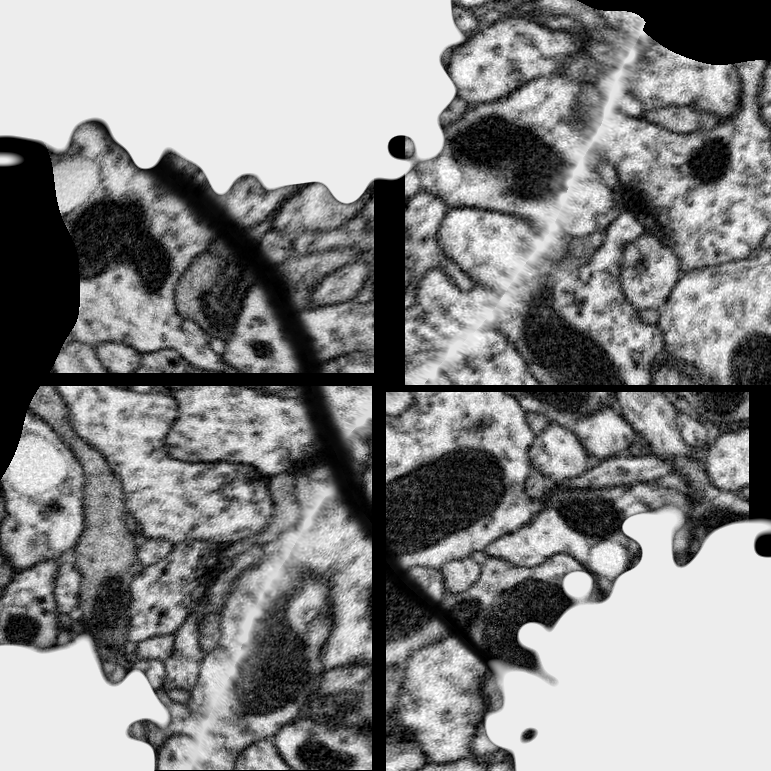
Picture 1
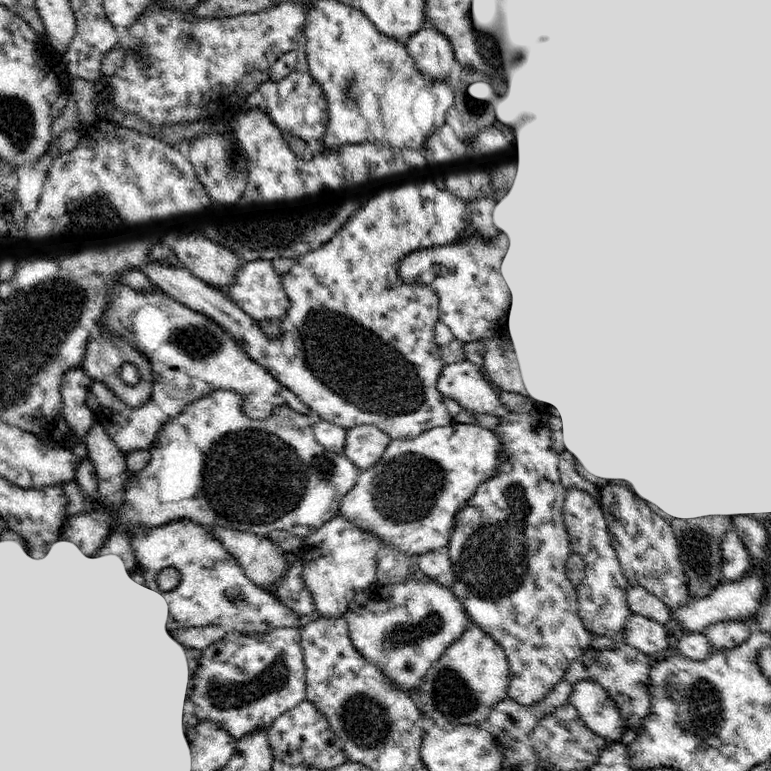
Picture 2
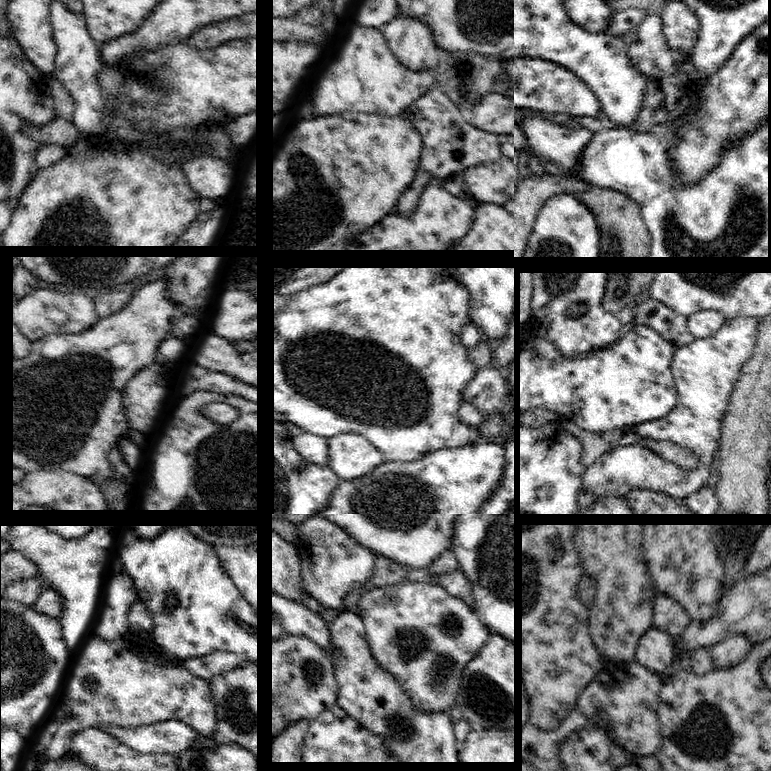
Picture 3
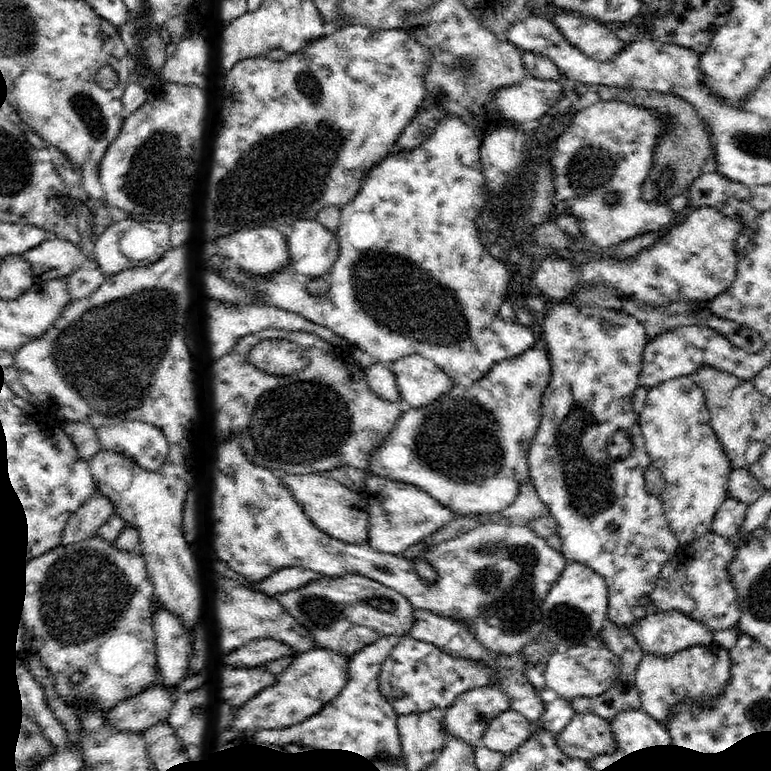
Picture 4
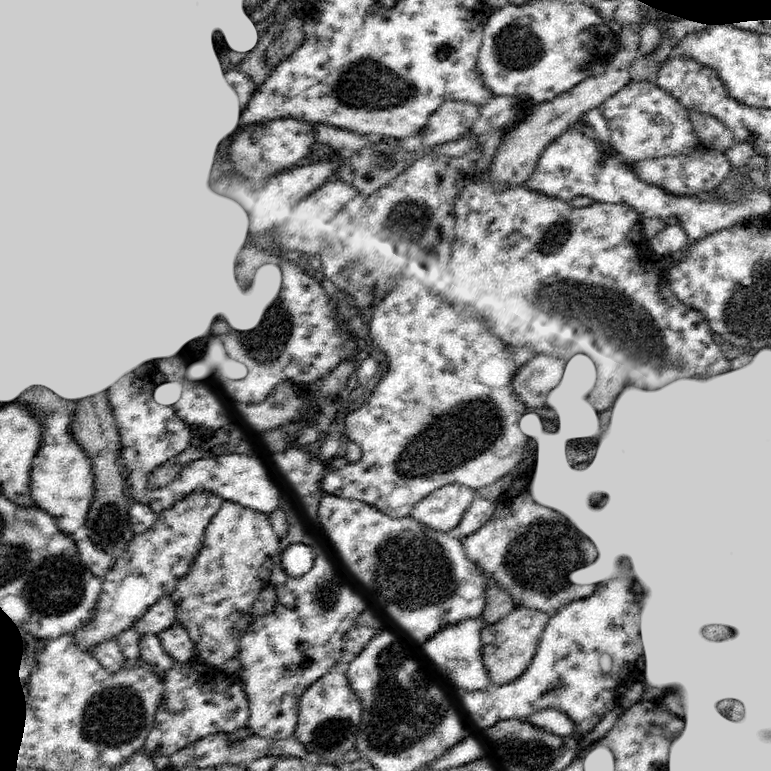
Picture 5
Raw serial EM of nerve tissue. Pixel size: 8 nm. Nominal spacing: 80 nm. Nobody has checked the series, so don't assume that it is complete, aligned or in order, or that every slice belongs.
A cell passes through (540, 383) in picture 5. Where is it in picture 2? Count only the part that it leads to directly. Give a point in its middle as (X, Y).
(259, 291)

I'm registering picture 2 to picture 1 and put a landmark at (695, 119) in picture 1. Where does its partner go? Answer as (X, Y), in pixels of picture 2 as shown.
(215, 0)

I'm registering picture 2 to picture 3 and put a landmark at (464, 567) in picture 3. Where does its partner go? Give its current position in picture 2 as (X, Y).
(452, 559)

